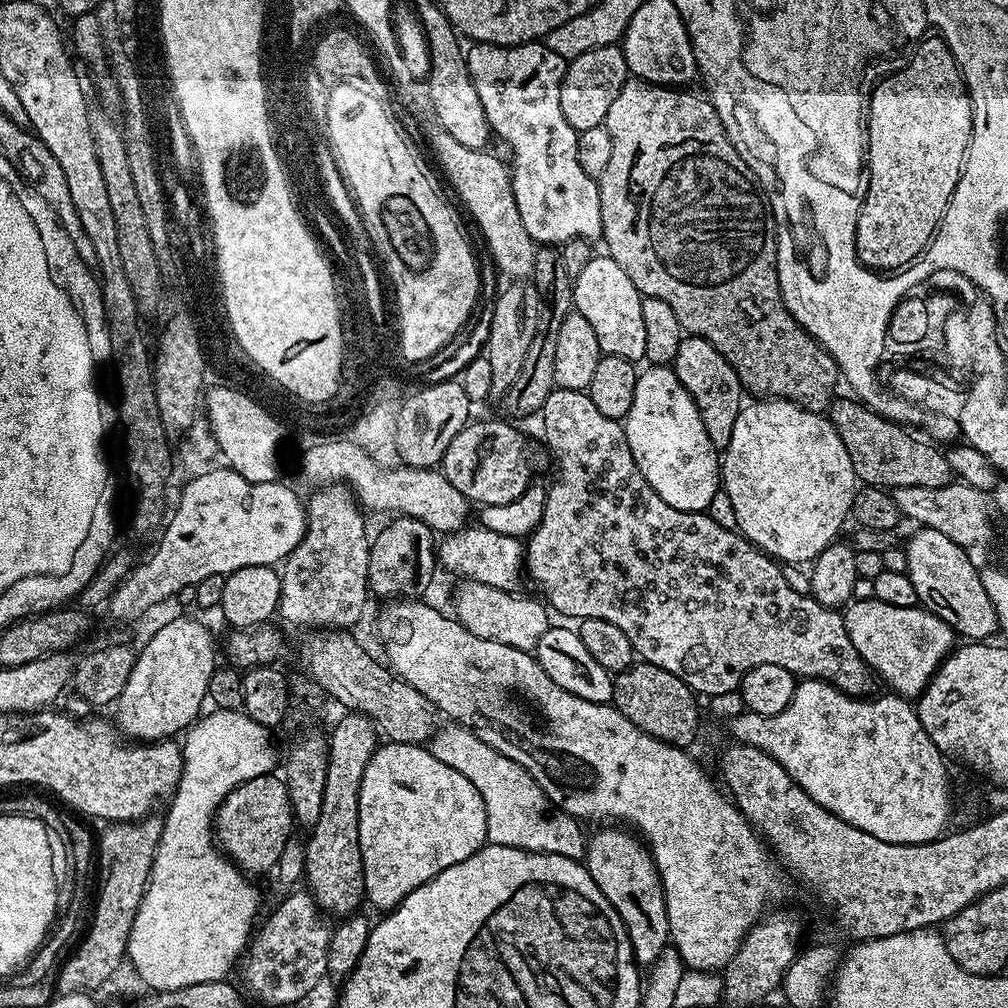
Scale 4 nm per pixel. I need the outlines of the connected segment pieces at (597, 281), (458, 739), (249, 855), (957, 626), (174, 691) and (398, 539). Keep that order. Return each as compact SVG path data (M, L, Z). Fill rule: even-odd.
M596 254L590 262L586 262L582 274L574 277L572 303L575 311L580 312L586 322L590 322L603 355L626 358L633 362L644 360L646 322L642 322L642 297L634 282L630 282L626 270L622 270L622 266L618 266L611 256Z
M448 722L445 725L445 728L444 725L437 727L436 733L432 735L430 751L434 754L434 758L438 758L438 762L446 762L446 766L454 766L454 770L458 770L458 774L470 778L470 782L474 782L474 790L478 790L478 794L482 794L482 802L486 806L488 815L488 840L491 843L521 848L527 852L562 854L571 860L583 861L585 859L586 832L584 836L583 830L580 829L583 828L581 821L564 813L544 793L542 786L538 786L538 782L534 782L531 774L522 766L518 766L518 762L506 758L506 754L494 750L494 746L482 742L482 738L475 736L469 728L464 728L455 722Z
M269 774L250 778L242 782L230 794L226 794L224 801L216 810L216 819L214 821L214 839L221 852L240 869L241 872L249 877L257 878L263 874L271 873L272 867L282 858L282 850L288 840L293 839L294 821L292 818L292 807L288 797L288 788L284 785L283 779L279 775Z
M917 527L915 531L906 541L906 562L907 574L910 582L914 582L914 590L918 590L920 604L951 624L952 631L965 641L984 642L995 637L999 629L995 605L982 586L980 568L972 565L968 557L971 555L959 544L950 542L946 534L938 534L938 530Z
M176 616L173 620L166 621L145 642L144 649L140 648L135 655L136 664L130 671L129 681L126 682L125 689L114 703L115 727L132 742L167 740L183 733L201 715L200 707L208 700L210 678L218 666L216 648L212 645L212 636L208 633L207 626L200 620L191 620L188 616Z
M396 516L385 523L384 528L370 540L368 550L368 591L373 597L416 598L432 584L432 575L438 569L438 540L431 528L418 518Z

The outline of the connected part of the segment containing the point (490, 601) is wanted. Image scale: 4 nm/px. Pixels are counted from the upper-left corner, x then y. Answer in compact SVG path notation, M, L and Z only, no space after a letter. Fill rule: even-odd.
M464 580L456 588L454 616L466 630L478 634L478 638L490 638L490 642L502 642L523 652L532 652L550 626L549 609L537 600L528 596L516 597L512 592L503 592L501 588L477 580Z

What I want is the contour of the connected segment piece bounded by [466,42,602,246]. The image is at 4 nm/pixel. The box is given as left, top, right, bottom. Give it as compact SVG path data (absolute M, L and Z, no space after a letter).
M533 42L530 44L481 44L473 43L467 49L468 69L470 78L474 82L474 90L478 90L478 98L482 102L482 110L486 114L486 122L491 126L495 139L505 140L508 148L512 151L510 159L510 173L512 176L512 189L514 190L514 202L518 202L518 214L522 214L522 226L526 226L526 234L530 234L533 242L540 246L559 246L567 242L570 238L582 238L583 240L595 241L602 233L602 202L600 201L600 186L593 177L587 176L578 166L578 142L576 141L576 131L562 118L562 102L560 101L560 91L562 90L562 78L568 69L567 63L554 50L550 50L547 43Z

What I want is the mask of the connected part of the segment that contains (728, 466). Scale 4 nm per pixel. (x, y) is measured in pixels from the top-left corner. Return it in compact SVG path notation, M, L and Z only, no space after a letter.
M756 398L753 404L745 403L741 407L738 418L734 418L734 434L730 434L730 442L722 449L722 492L728 495L728 504L732 507L732 516L736 519L735 527L740 535L745 536L750 543L756 545L761 552L768 553L773 560L788 564L804 564L816 559L822 550L826 550L837 539L840 527L849 523L852 503L858 491L858 481L854 474L854 466L850 462L850 454L846 454L846 446L842 446L842 438L832 425L827 415L811 412L789 400L775 398Z

